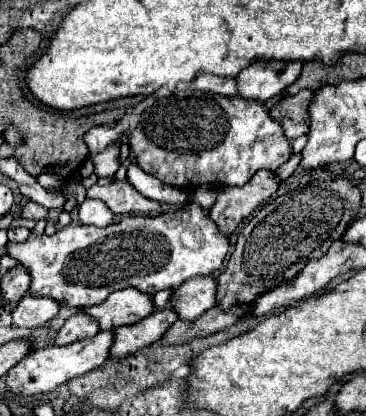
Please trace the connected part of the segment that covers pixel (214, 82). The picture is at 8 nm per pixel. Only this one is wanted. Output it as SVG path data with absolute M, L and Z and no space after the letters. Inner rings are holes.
M201 73L195 77L195 87L201 91L211 91L211 93L221 93L227 97L235 95L235 77L219 77L219 75L209 75Z

